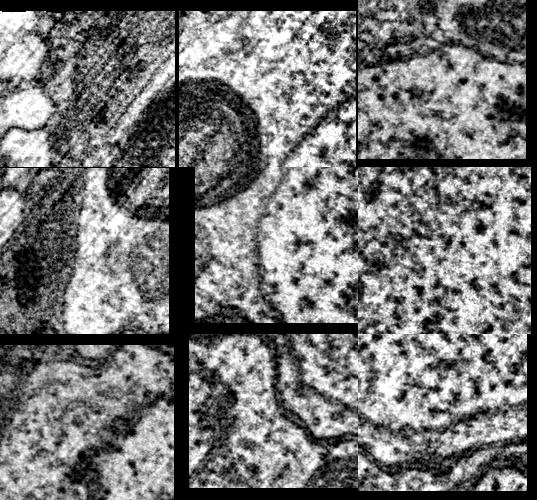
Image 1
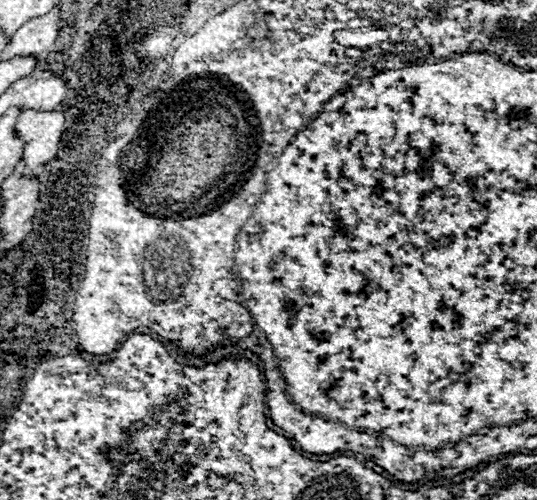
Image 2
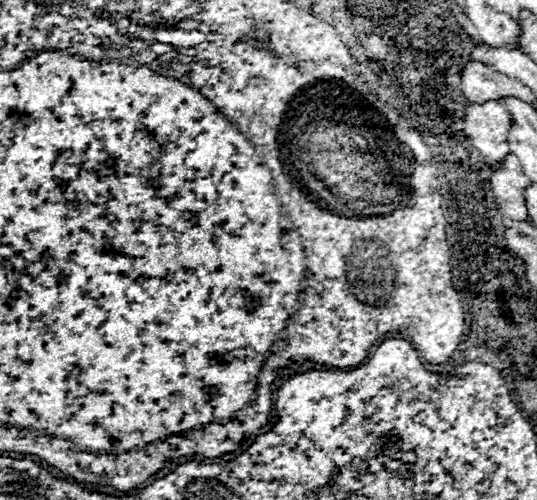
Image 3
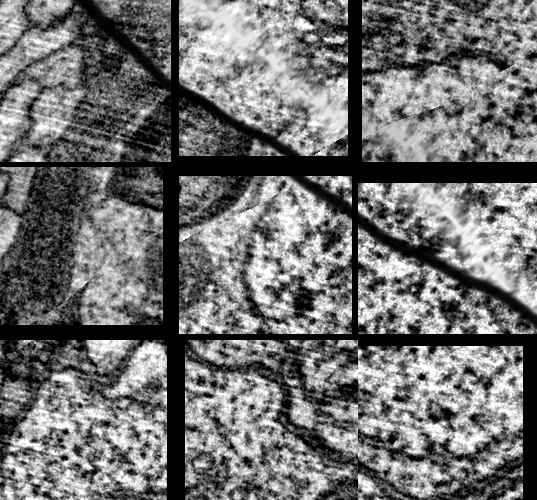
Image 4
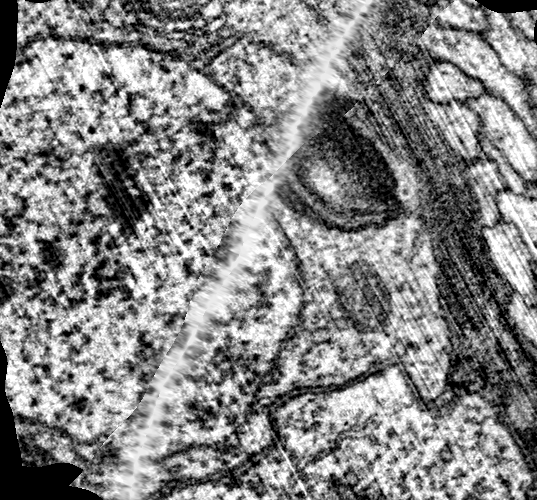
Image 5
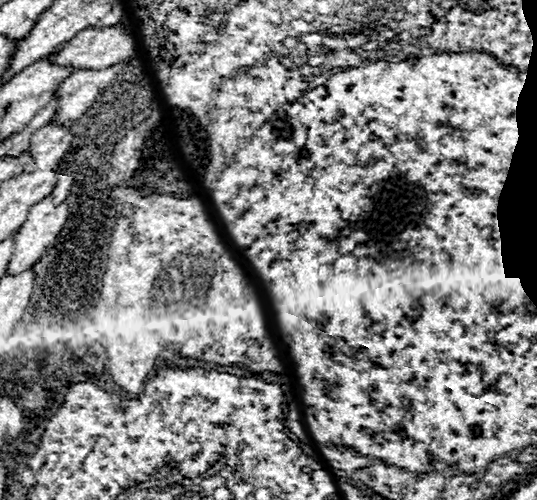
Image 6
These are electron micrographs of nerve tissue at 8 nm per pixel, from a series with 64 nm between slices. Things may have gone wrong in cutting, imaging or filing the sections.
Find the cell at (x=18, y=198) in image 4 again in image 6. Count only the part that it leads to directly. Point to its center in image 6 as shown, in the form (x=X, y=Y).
(x=51, y=143)

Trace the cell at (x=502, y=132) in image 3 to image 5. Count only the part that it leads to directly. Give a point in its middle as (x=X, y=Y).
(x=457, y=127)

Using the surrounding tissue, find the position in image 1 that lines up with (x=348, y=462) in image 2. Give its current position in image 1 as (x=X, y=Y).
(x=357, y=450)

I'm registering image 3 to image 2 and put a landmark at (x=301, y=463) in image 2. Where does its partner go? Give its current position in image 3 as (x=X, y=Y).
(x=235, y=463)

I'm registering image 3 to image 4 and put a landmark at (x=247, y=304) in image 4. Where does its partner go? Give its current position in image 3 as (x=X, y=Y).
(x=307, y=306)

